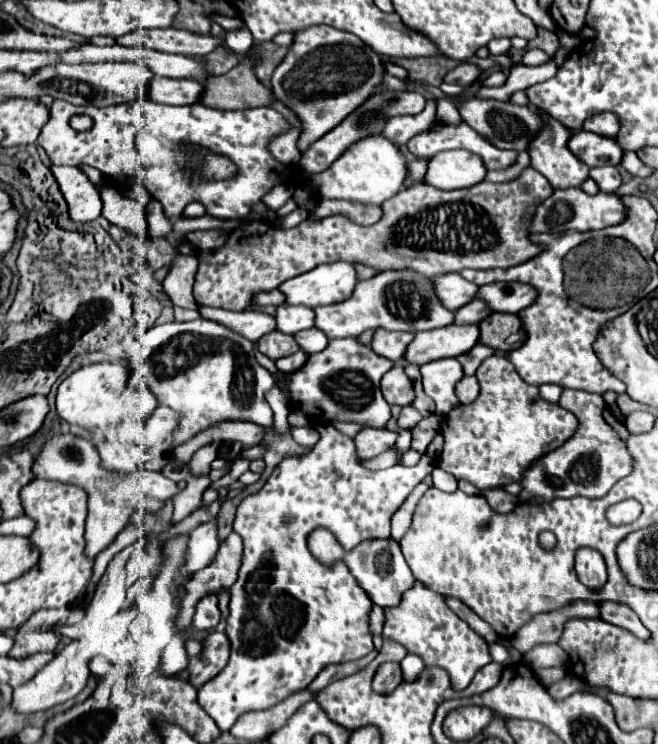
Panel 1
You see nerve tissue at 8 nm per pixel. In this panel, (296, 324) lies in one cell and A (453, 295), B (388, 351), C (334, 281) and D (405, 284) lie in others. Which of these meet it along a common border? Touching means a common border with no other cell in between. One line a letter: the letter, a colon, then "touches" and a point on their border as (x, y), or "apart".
A: apart
B: apart
C: touches (298, 305)
D: touches (313, 317)

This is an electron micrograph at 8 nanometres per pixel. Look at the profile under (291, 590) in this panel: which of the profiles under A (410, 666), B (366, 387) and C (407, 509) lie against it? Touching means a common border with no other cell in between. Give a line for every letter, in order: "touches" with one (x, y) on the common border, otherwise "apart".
A: apart
B: touches (322, 422)
C: touches (399, 507)

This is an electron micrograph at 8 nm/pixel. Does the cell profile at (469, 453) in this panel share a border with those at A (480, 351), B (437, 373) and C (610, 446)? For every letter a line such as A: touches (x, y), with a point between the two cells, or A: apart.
A: touches (482, 362)
B: touches (450, 410)
C: touches (560, 444)

